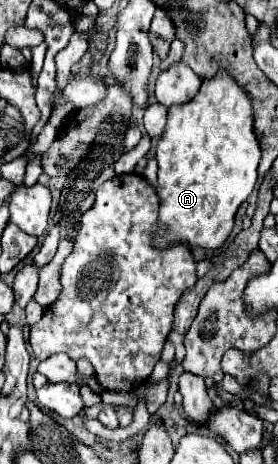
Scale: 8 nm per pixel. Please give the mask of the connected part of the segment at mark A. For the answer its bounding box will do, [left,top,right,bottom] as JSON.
[156,71,262,249]

